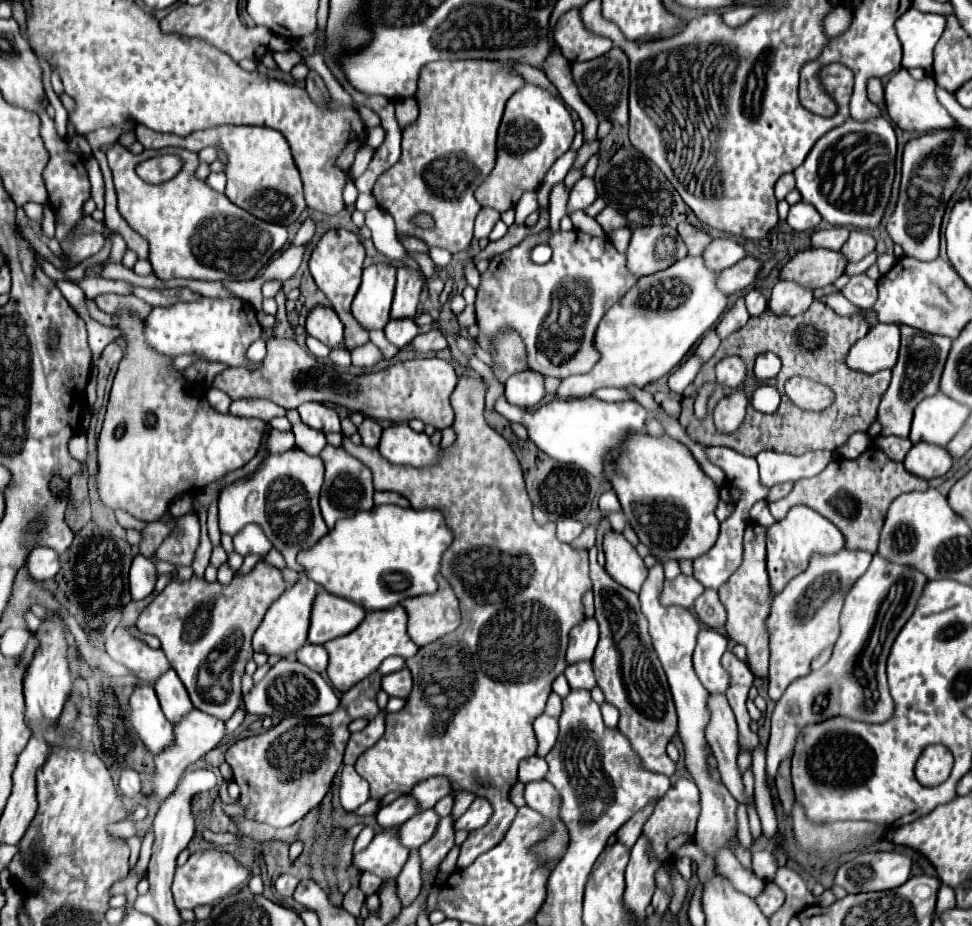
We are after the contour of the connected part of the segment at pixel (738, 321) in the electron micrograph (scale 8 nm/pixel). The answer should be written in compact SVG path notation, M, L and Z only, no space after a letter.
M737 299L737 303L723 315L723 319L719 321L717 325L717 335L721 339L729 337L731 333L739 331L745 323L749 321L749 311L745 309L745 301L743 299Z

